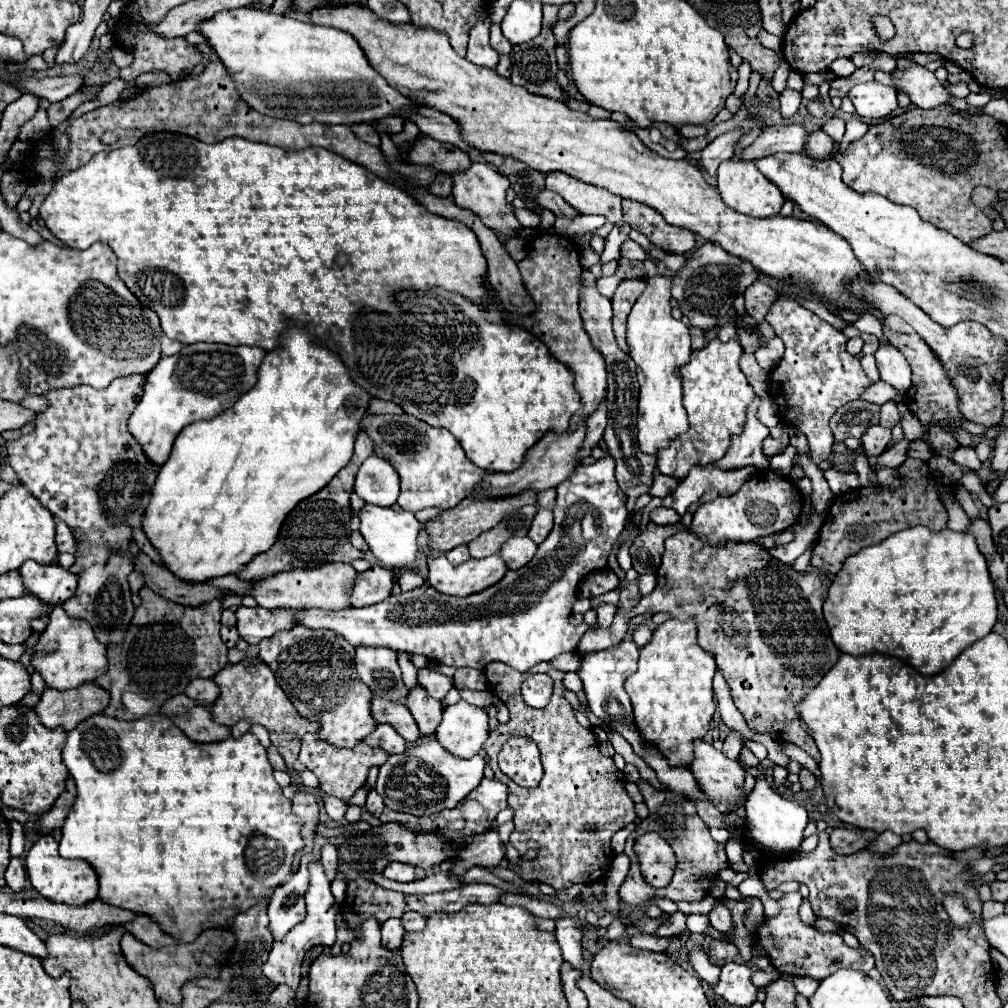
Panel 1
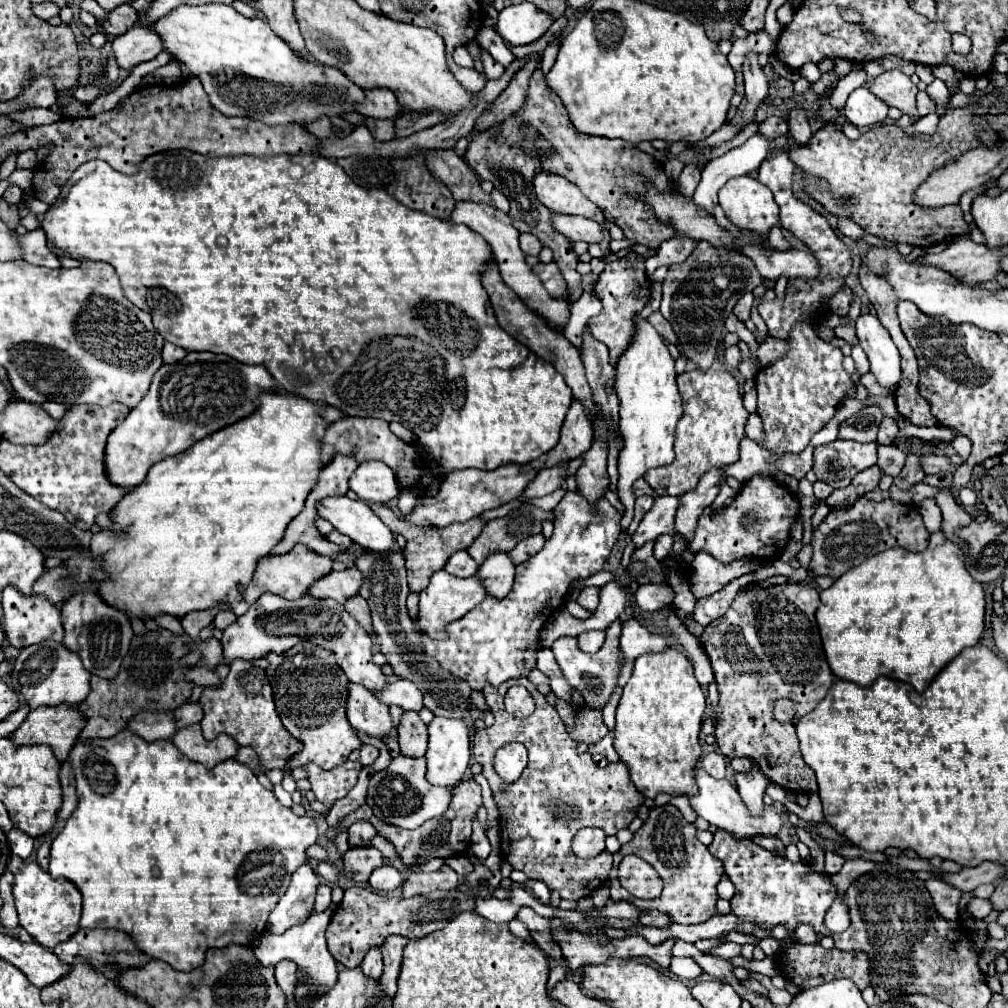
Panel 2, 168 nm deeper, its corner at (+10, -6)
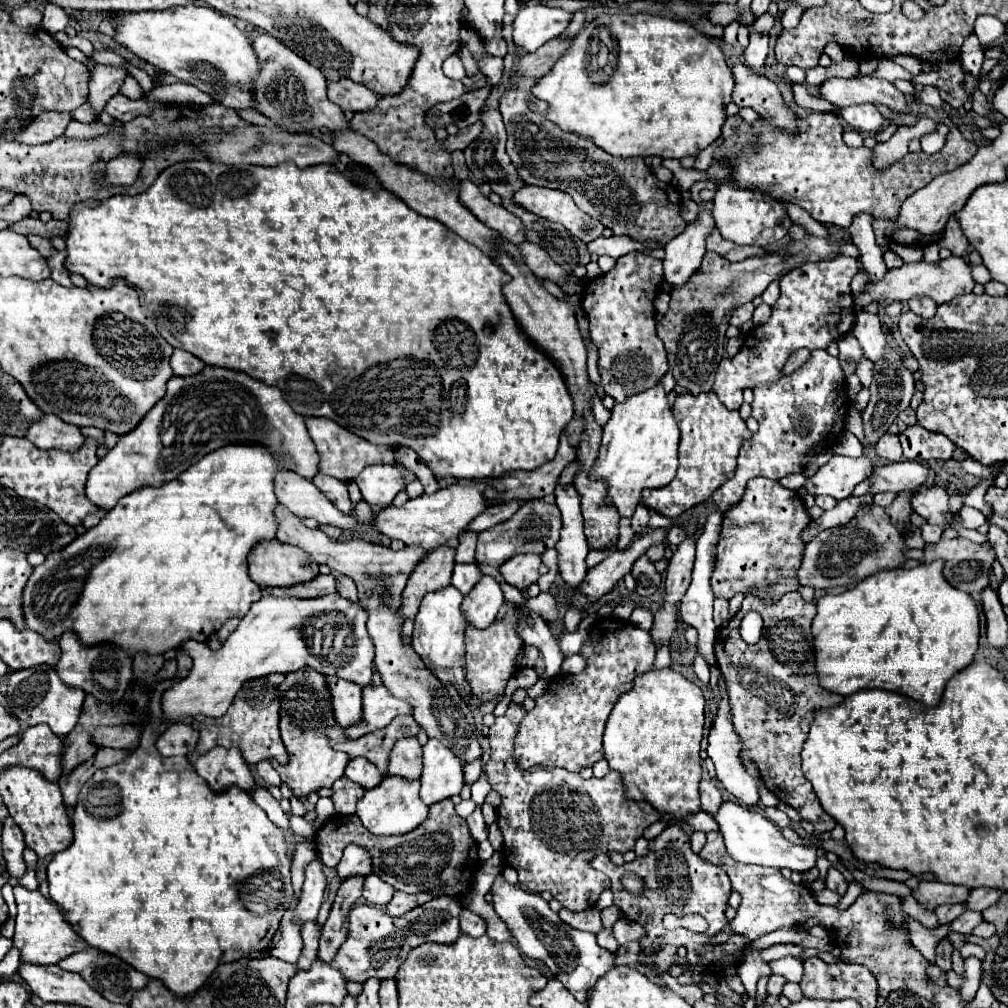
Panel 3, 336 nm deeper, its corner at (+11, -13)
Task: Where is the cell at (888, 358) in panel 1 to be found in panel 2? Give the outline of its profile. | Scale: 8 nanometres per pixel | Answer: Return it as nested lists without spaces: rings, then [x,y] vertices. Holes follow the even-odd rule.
[[[863,312],[857,318],[857,338],[861,348],[867,352],[871,362],[871,372],[879,380],[881,386],[893,388],[901,378],[899,368],[899,350],[891,342],[891,336],[881,326],[875,312]]]

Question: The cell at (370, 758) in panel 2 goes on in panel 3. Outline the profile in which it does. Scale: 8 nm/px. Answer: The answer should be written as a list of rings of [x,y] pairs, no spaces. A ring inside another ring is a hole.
[[[366,757],[350,759],[350,763],[346,765],[346,777],[360,783],[364,789],[372,789],[374,785],[378,785],[378,781],[382,781],[382,775],[378,775],[378,769],[370,761],[366,761]]]

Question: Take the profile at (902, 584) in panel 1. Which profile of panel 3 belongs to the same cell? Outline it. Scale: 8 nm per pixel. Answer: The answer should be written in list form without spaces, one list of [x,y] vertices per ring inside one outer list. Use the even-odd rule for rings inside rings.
[[[944,561],[916,565],[912,569],[878,571],[862,579],[854,589],[840,595],[824,595],[818,601],[818,615],[812,621],[820,685],[850,695],[858,689],[886,689],[902,693],[924,705],[936,705],[946,681],[972,663],[980,639],[980,617],[970,593],[952,587],[942,575]]]

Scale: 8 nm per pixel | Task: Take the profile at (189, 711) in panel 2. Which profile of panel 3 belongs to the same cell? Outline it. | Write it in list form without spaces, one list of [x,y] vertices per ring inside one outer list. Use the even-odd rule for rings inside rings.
[[[172,723],[156,741],[156,749],[162,755],[186,755],[198,743],[200,733],[184,723]]]

